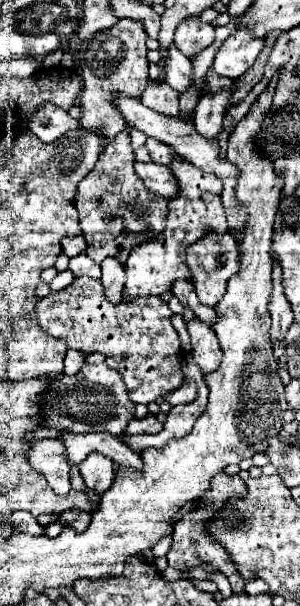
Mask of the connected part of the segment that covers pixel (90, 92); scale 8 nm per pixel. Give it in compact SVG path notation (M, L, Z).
M123 18L113 28L99 32L89 42L81 42L81 48L77 52L79 70L83 76L83 92L81 92L83 116L79 120L79 126L87 130L99 130L107 138L107 142L113 140L127 126L121 114L115 110L115 106L111 106L111 94L123 92L127 96L139 96L143 92L143 86L147 84L149 62L145 58L147 54L145 42L147 32L143 28L143 22Z

